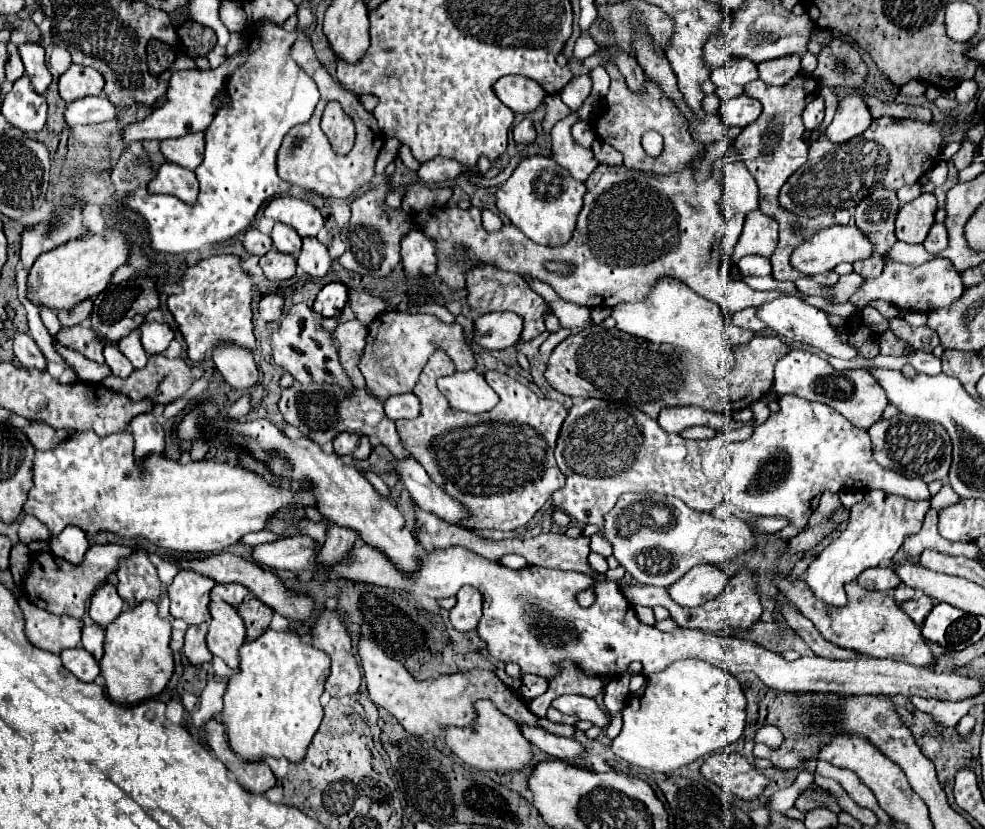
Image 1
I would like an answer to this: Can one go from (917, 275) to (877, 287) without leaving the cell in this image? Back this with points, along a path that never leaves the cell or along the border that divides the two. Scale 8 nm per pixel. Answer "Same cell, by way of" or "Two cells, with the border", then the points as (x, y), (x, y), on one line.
Same cell, by way of (897, 287)

